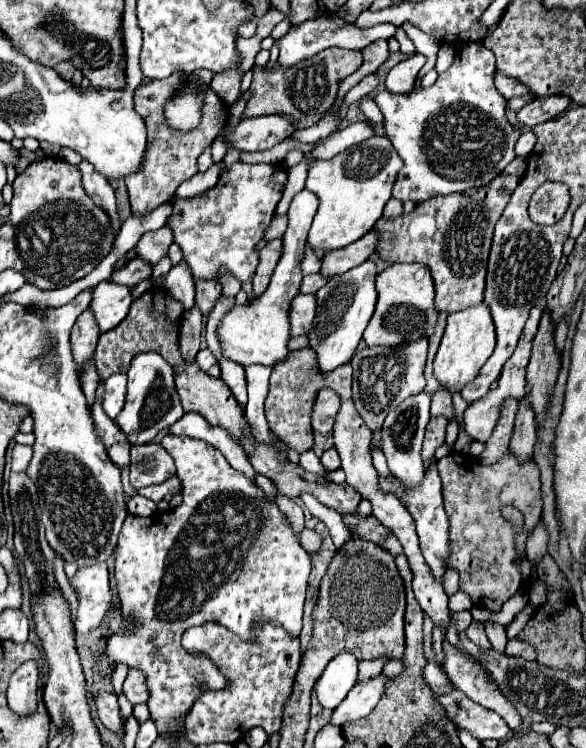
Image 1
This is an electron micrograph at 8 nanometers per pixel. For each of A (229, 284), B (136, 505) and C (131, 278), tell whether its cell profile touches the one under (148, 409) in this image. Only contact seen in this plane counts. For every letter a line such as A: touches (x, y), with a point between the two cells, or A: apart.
A: apart
B: apart
C: apart

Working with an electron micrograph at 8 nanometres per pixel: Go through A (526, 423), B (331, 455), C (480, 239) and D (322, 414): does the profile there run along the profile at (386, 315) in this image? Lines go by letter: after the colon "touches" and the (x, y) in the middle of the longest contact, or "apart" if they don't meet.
A: apart
B: apart
C: touches (431, 277)
D: apart

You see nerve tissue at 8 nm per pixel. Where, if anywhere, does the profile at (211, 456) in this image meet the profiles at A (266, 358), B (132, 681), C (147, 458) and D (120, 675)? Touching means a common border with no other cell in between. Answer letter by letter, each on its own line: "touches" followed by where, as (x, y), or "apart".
A: apart
B: touches (145, 681)
C: touches (171, 457)
D: touches (124, 663)

